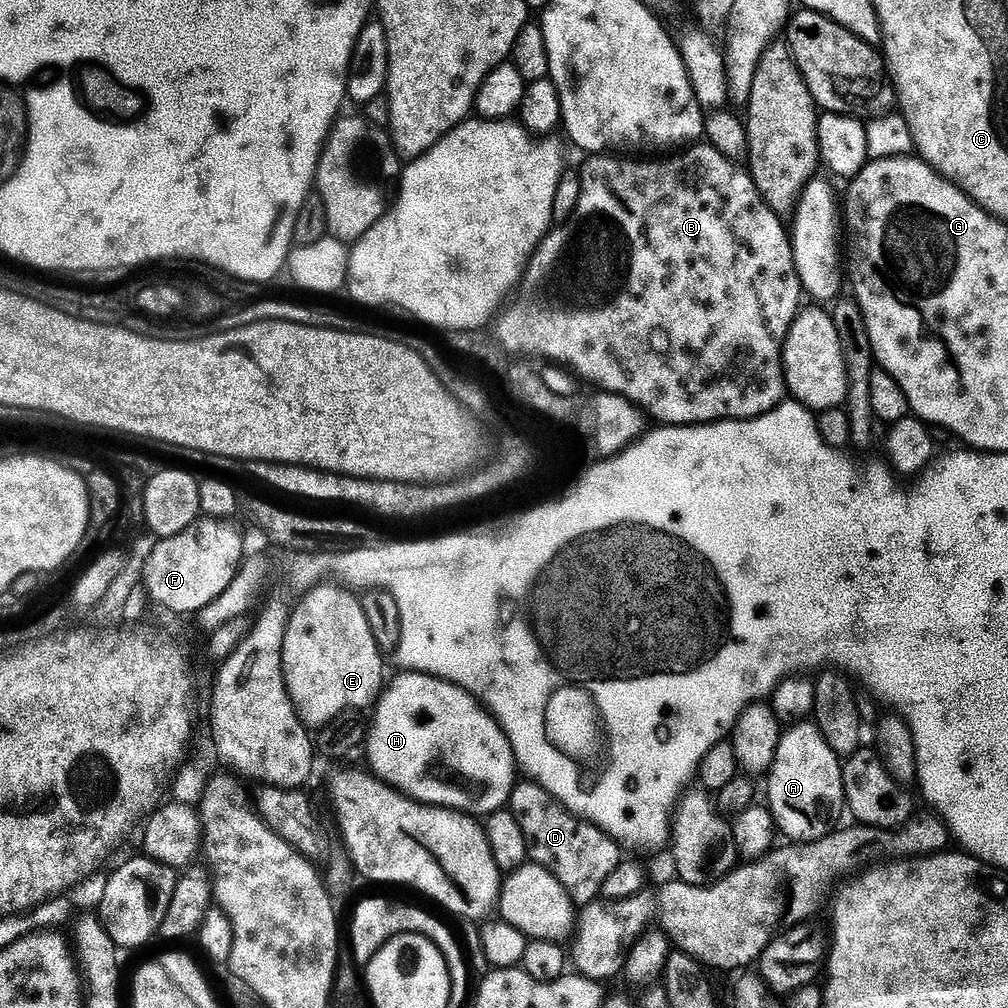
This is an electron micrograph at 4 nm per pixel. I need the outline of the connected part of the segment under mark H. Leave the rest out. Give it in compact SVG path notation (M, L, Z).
M404 670L399 674L401 676L393 684L391 681L377 699L374 705L376 713L372 716L372 729L369 727L366 732L366 748L368 744L368 760L372 763L370 765L371 771L384 783L392 785L396 791L407 794L419 803L437 808L450 808L454 812L462 812L473 818L487 817L488 813L496 812L499 808L505 807L508 799L512 797L513 788L518 783L518 765L510 742L506 738L506 734L500 729L499 724L496 723L495 716L489 714L476 697L464 692L448 680L440 680L437 676L430 676L426 672L413 672L411 670Z

